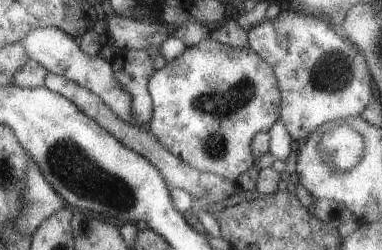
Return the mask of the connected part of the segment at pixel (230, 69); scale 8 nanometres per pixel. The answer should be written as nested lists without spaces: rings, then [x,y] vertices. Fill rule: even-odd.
[[[205,37],[195,45],[186,47],[184,51],[172,61],[166,62],[164,67],[153,71],[147,82],[147,93],[151,98],[153,109],[151,119],[148,121],[148,131],[151,132],[155,139],[166,149],[171,155],[178,157],[182,162],[190,165],[192,168],[202,172],[217,174],[219,177],[228,179],[229,181],[236,180],[236,177],[247,171],[253,163],[254,157],[250,150],[250,143],[253,137],[259,132],[267,132],[268,129],[278,119],[278,109],[280,104],[280,93],[276,84],[276,79],[270,65],[263,61],[256,53],[253,53],[247,48],[234,48],[228,45],[223,45]]]

